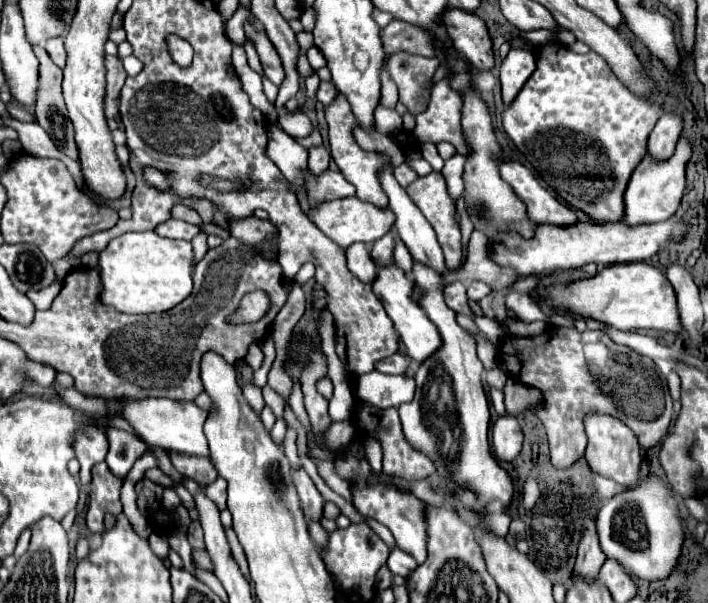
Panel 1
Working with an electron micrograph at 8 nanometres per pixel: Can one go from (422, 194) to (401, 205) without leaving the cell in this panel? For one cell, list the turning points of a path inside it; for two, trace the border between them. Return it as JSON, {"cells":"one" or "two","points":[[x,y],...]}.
{"cells":"two","points":[[406,188],[412,202],[417,205],[425,219],[433,227],[437,241],[443,251],[445,265],[449,270]]}

